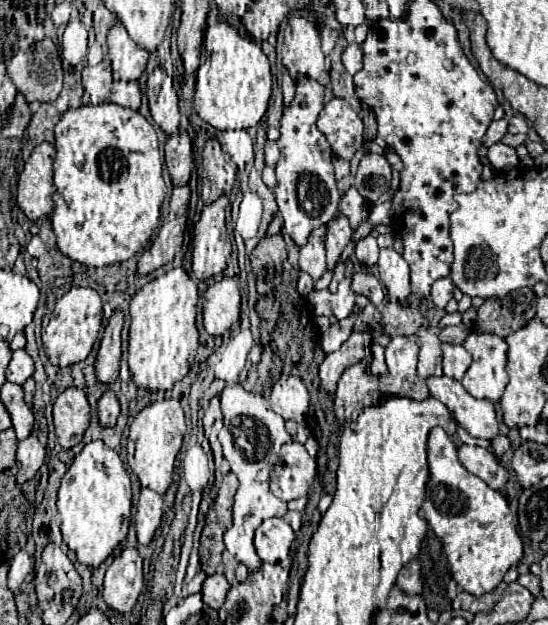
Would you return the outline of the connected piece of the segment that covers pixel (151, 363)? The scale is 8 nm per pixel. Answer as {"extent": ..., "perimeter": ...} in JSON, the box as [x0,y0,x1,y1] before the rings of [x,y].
{"extent":[129,267,199,391],"perimeter":[[[175,267],[161,277],[155,277],[133,295],[129,309],[129,371],[133,373],[137,387],[165,391],[187,375],[199,347],[199,331],[195,325],[197,301],[197,283],[183,267]]]}

